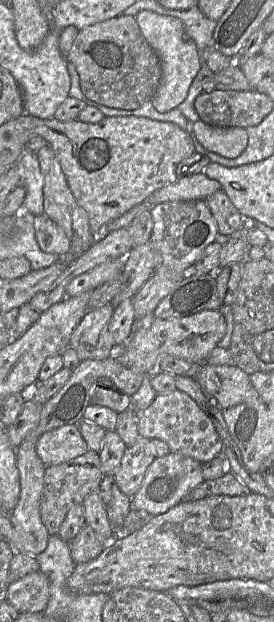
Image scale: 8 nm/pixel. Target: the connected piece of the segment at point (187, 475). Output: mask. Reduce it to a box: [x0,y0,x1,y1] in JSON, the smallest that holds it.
[131,451,204,516]

